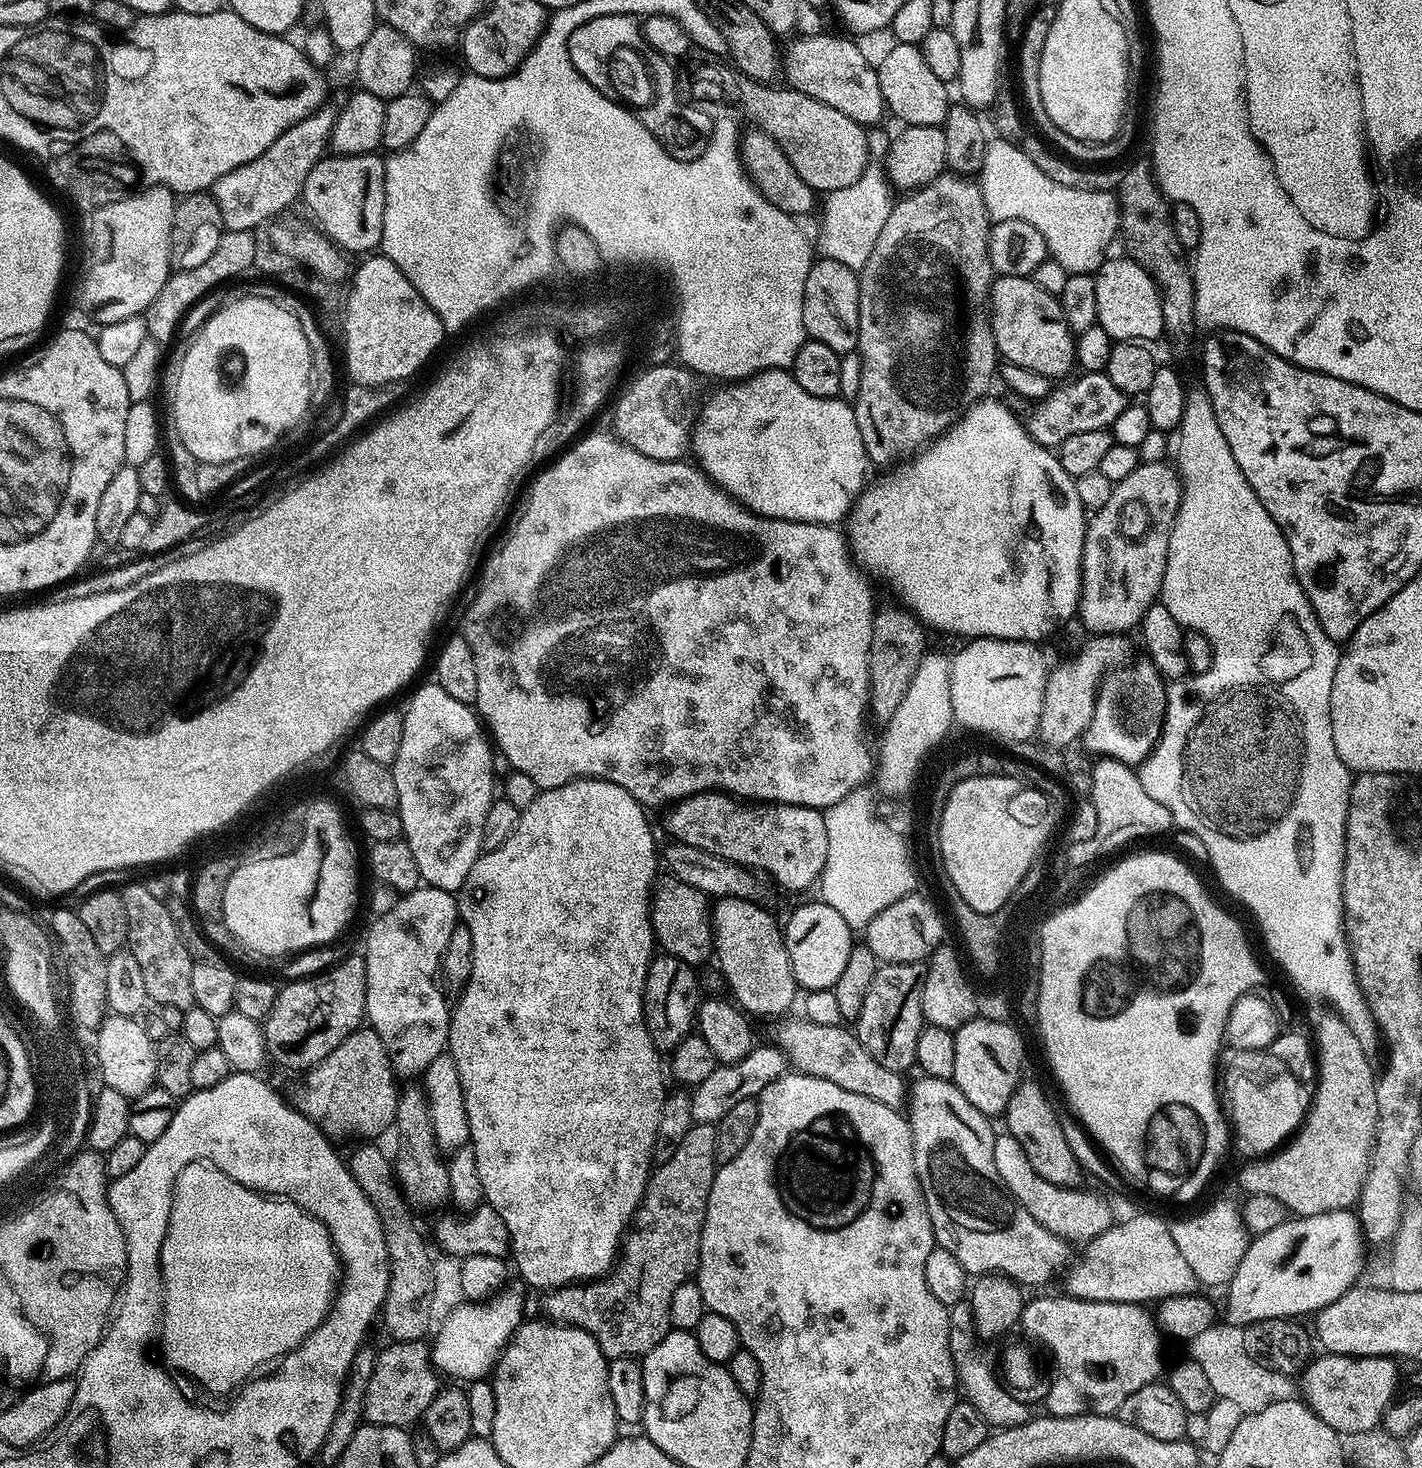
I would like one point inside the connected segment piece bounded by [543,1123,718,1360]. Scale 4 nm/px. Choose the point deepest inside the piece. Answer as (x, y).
(628, 1312)

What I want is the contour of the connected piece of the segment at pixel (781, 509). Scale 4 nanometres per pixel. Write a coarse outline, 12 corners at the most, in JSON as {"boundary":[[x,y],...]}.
{"boundary":[[768,368],[724,386],[699,467],[759,516],[839,525],[855,407]]}

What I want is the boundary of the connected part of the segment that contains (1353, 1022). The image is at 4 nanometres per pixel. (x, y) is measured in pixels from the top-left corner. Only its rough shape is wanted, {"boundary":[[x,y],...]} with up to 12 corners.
{"boundary":[[1189,391],[1159,599],[1212,647],[1142,790],[1300,988],[1344,937],[1341,649]]}

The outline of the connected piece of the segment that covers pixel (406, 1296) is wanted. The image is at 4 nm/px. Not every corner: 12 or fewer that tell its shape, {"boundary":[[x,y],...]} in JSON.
{"boundary":[[360,1142],[346,1163],[375,1206],[392,1270],[382,1324],[424,1340],[436,1268],[393,1161]]}

